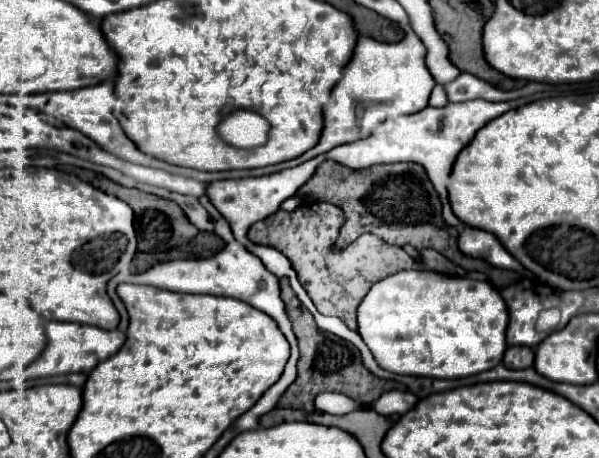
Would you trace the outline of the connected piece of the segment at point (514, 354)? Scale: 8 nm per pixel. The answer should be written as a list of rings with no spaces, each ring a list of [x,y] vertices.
[[[508,347],[502,365],[508,369],[528,369],[534,363],[534,351],[530,347]]]

